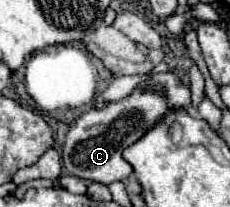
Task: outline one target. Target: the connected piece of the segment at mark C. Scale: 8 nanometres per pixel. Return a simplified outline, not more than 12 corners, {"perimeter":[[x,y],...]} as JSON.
{"perimeter":[[176,73],[80,115],[62,147],[68,173],[132,175],[122,151],[190,105]]}

